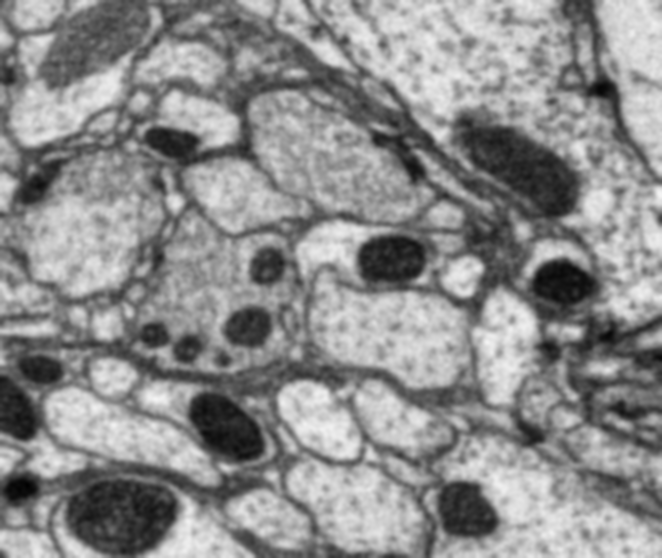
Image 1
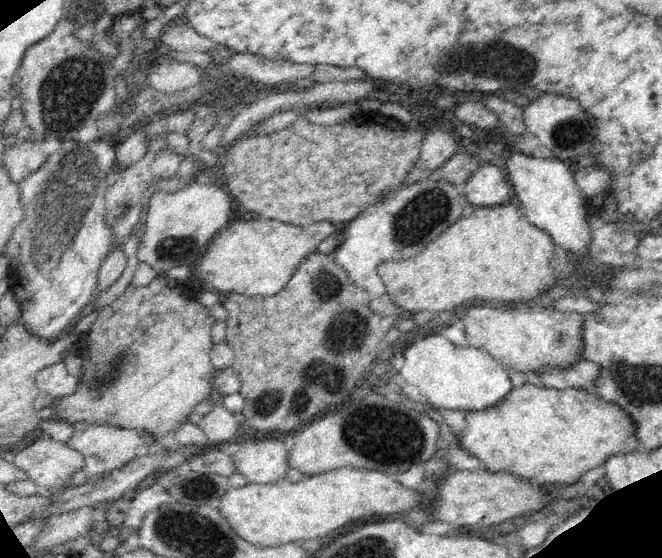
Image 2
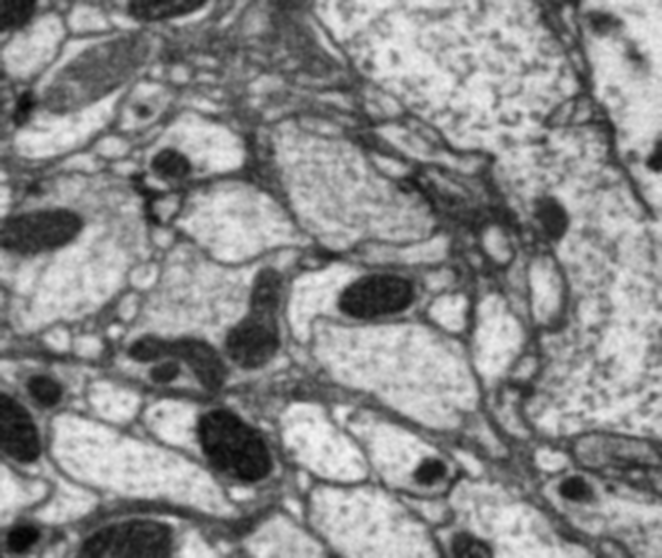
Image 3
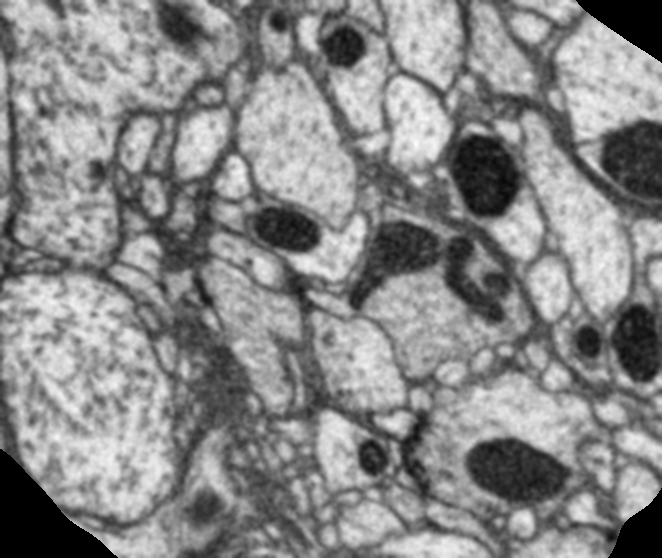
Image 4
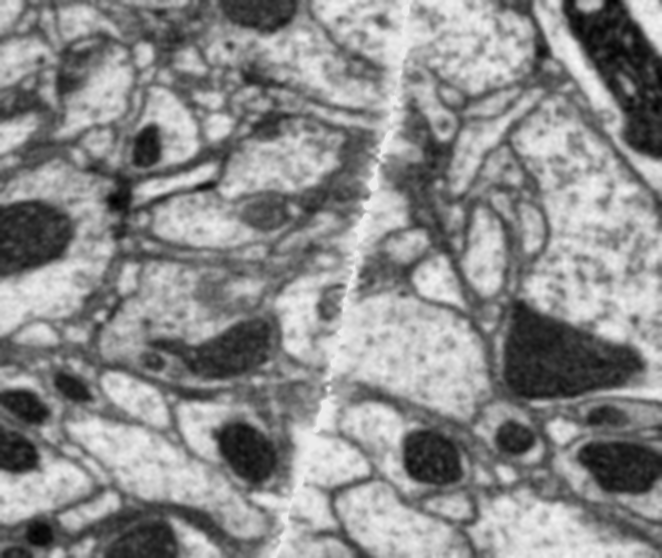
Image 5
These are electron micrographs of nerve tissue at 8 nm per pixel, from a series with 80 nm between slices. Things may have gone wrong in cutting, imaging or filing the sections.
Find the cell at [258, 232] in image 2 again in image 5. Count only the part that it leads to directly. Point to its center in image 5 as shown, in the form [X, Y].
[196, 220]

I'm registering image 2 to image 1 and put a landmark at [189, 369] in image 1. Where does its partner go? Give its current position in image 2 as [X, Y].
[313, 407]

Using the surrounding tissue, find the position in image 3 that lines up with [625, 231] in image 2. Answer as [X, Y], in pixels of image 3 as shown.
[539, 428]

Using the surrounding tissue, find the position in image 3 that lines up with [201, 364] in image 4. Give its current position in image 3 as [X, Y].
[367, 123]

